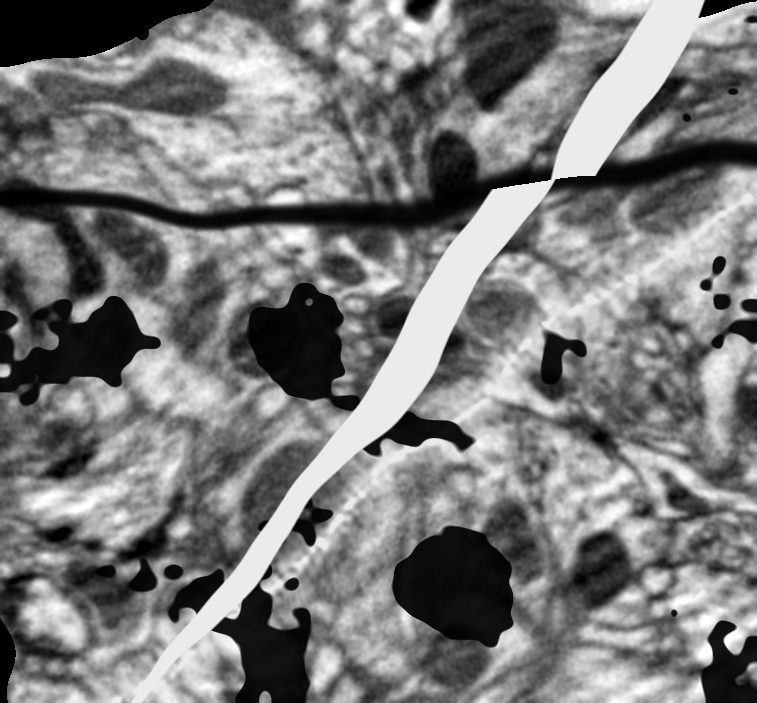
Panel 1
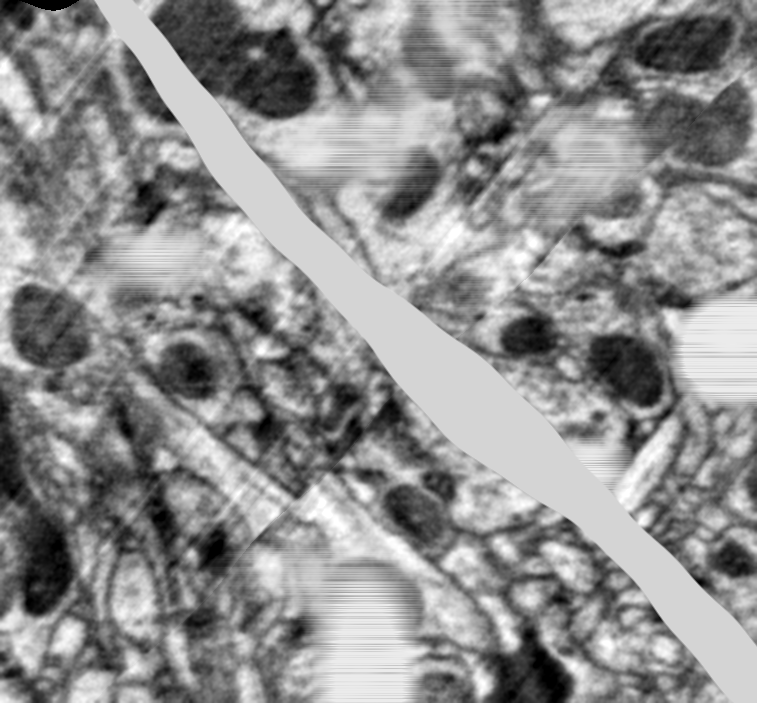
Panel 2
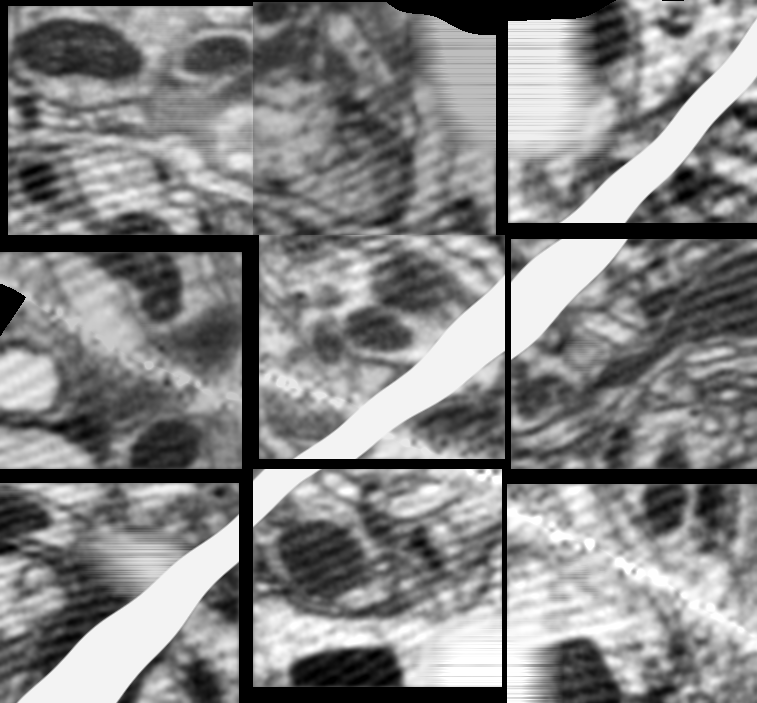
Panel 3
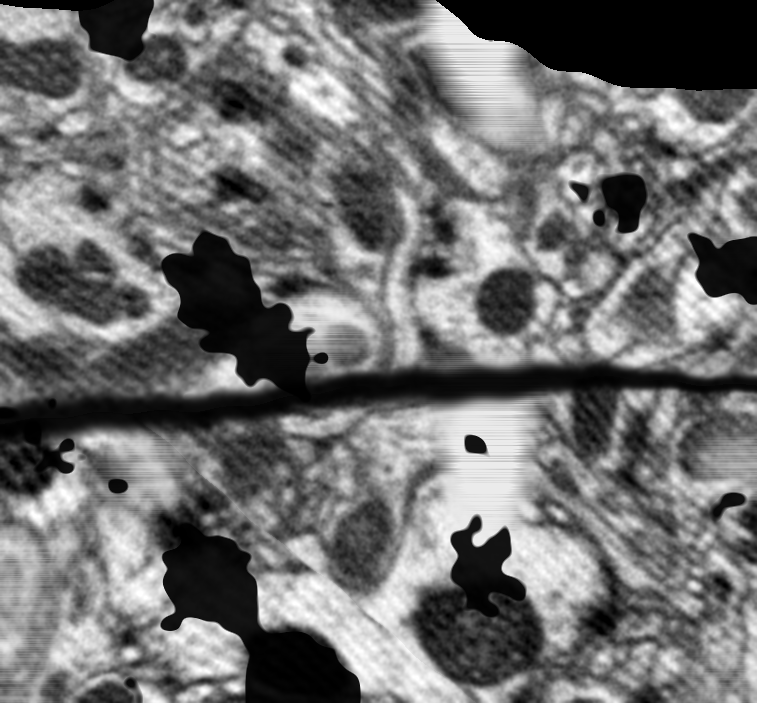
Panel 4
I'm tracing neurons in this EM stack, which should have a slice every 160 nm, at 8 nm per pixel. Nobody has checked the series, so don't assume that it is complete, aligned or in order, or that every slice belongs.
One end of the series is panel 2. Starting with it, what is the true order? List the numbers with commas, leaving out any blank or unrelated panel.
2, 1, 3, 4

